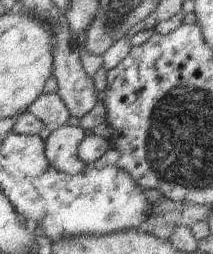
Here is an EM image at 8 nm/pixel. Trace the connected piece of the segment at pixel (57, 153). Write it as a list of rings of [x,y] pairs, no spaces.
[[[66,124],[52,131],[44,140],[45,156],[50,167],[70,175],[84,171],[87,163],[78,157],[78,149],[85,137],[86,133],[80,126]]]

